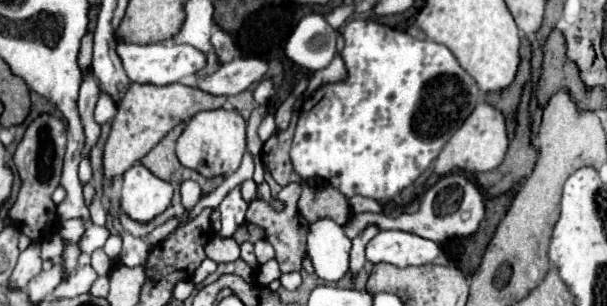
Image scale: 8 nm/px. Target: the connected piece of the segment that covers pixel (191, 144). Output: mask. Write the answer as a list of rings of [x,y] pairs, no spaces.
[[[236,108],[198,112],[194,118],[190,118],[180,138],[176,140],[176,154],[180,162],[188,168],[198,170],[208,178],[230,176],[232,172],[236,172],[240,168],[244,152],[246,152],[246,120]]]

